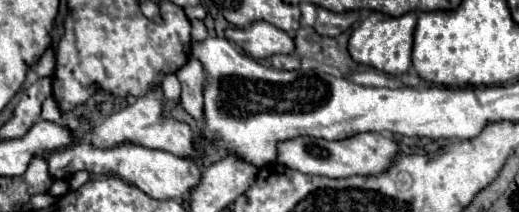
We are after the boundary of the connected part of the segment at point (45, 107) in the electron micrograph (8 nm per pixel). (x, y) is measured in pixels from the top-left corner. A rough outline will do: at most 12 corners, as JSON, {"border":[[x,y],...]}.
{"border":[[50,96],[42,104],[44,120],[58,122],[60,110],[56,100]]}

